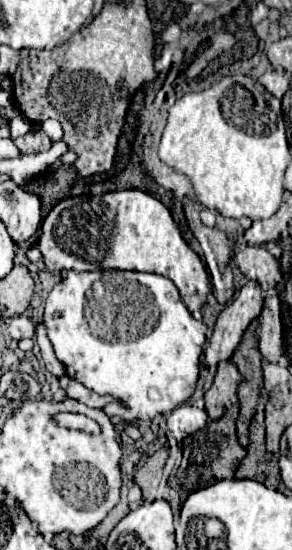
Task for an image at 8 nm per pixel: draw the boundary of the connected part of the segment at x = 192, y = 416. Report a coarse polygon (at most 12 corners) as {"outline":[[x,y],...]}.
{"outline":[[189,403],[167,419],[169,433],[181,441],[203,429],[207,413]]}

